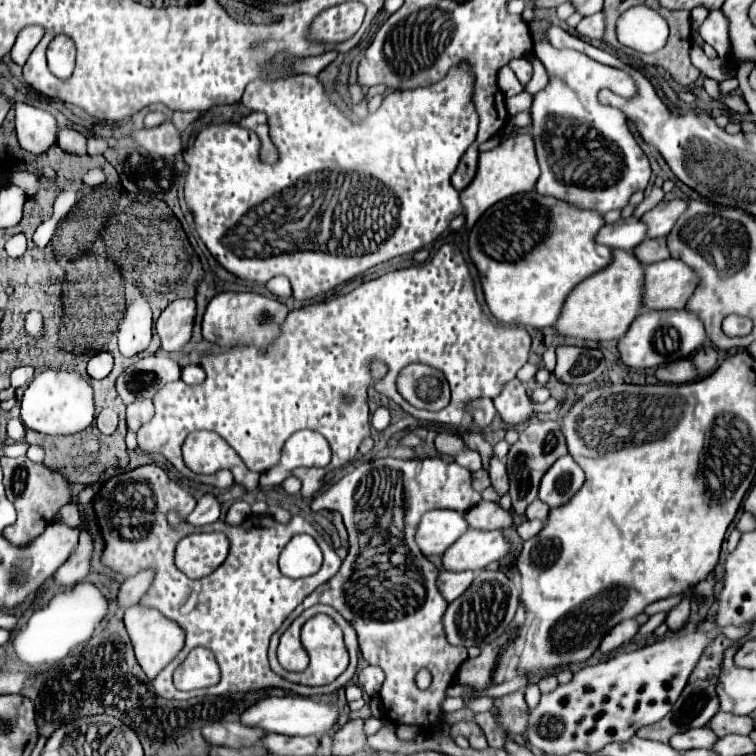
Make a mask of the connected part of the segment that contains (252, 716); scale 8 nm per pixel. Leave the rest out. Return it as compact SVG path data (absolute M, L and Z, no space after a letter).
M269 696L263 702L253 704L241 716L247 726L259 726L267 732L277 732L285 736L323 736L331 734L339 722L341 710L331 702L315 702L305 696Z

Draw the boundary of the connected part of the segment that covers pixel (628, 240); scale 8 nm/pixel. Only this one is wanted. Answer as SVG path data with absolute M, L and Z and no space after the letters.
M637 216L623 218L615 224L603 226L597 234L597 240L611 248L635 250L641 242L647 240L647 226L643 226L643 220Z

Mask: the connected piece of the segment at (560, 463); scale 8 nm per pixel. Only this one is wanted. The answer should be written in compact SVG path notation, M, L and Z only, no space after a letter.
M567 454L559 458L551 470L543 476L543 482L539 486L539 500L549 504L551 508L565 504L571 500L571 496L583 486L585 472L579 464L573 462L573 458Z

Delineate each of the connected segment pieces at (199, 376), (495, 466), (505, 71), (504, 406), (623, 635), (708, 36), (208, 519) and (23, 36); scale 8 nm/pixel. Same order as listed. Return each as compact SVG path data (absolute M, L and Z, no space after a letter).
M187 364L187 366L183 368L181 380L183 380L185 384L199 384L199 382L205 380L205 372L203 372L203 368L197 366L197 364Z
M491 456L487 472L489 472L489 476L491 476L491 484L493 484L495 490L503 496L503 494L509 490L509 478L507 478L507 468L505 468L505 464L503 464L497 456Z
M505 66L505 68L501 68L499 70L499 88L501 88L501 92L505 94L505 96L513 96L513 94L519 94L521 90L523 90L523 86L519 88L519 80L517 80L517 76Z
M518 379L505 384L495 402L499 402L499 414L507 426L517 426L525 422L533 412L545 410L545 406L529 402L527 390Z
M623 620L621 624L617 624L617 626L603 638L599 650L601 650L601 652L611 652L611 650L619 648L623 642L631 640L631 638L637 634L637 630L639 630L637 620Z
M711 10L703 26L699 28L703 40L717 50L719 58L729 58L729 52L731 52L727 30L729 30L729 20L723 14L723 10Z
M205 494L203 498L199 498L197 508L187 516L187 522L195 524L195 526L205 526L205 524L215 522L219 518L219 514L221 514L221 504L219 504L217 496Z
M27 26L22 29L11 48L11 59L16 64L23 66L43 35L44 29L41 26Z

